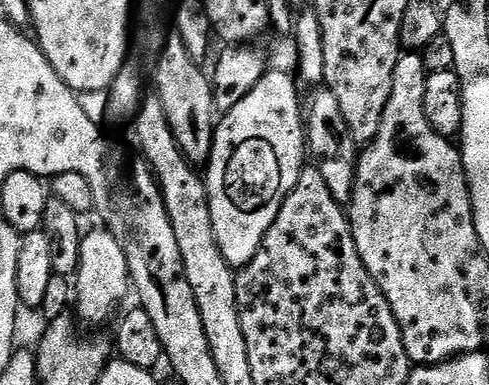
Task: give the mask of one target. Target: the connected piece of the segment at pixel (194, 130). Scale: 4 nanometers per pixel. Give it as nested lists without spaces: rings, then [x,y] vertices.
[[[175,31],[167,34],[164,46],[155,58],[156,64],[156,89],[155,96],[160,98],[162,107],[166,109],[166,119],[170,123],[170,131],[174,133],[178,147],[189,164],[195,167],[204,167],[208,164],[208,159],[212,155],[212,138],[214,136],[214,110],[212,107],[212,83],[207,72],[204,73],[201,62],[195,61],[186,51],[186,45]]]

